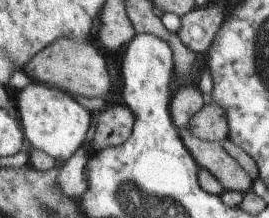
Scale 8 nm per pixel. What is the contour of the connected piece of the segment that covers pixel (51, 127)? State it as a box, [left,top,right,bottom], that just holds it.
[16,81,93,160]

